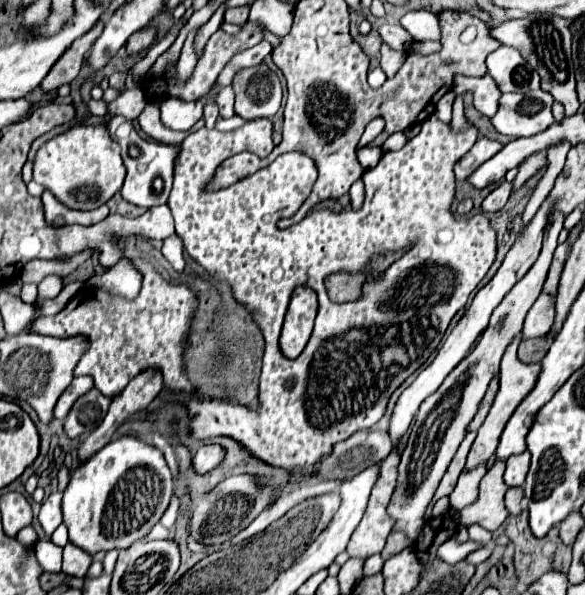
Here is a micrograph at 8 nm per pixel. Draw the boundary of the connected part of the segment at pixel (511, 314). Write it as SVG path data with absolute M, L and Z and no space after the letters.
M556 209L550 211L548 223L544 229L542 251L540 251L536 263L512 287L512 291L502 299L502 303L494 309L490 325L486 327L486 331L478 339L476 349L466 359L462 359L454 367L454 371L448 375L448 379L444 379L444 383L438 387L438 391L432 393L430 397L426 397L420 405L416 421L410 427L410 437L408 437L406 449L402 453L400 467L398 467L398 485L396 485L396 491L392 495L392 503L388 507L388 513L396 521L394 531L404 531L412 539L412 543L416 543L416 539L422 533L422 527L426 523L424 521L426 507L432 501L434 491L436 491L446 467L450 465L454 453L458 451L458 445L462 443L462 439L466 435L466 425L476 415L476 409L478 409L478 405L480 405L480 401L488 389L490 379L494 375L498 375L498 367L500 367L500 359L502 359L504 349L514 339L514 335L520 333L520 327L524 323L528 309L532 307L532 303L538 299L538 295L542 291L542 285L546 281L550 263L552 263L552 255L554 255L556 245L558 245L558 235L562 231L564 219L566 219L564 213L560 213Z

